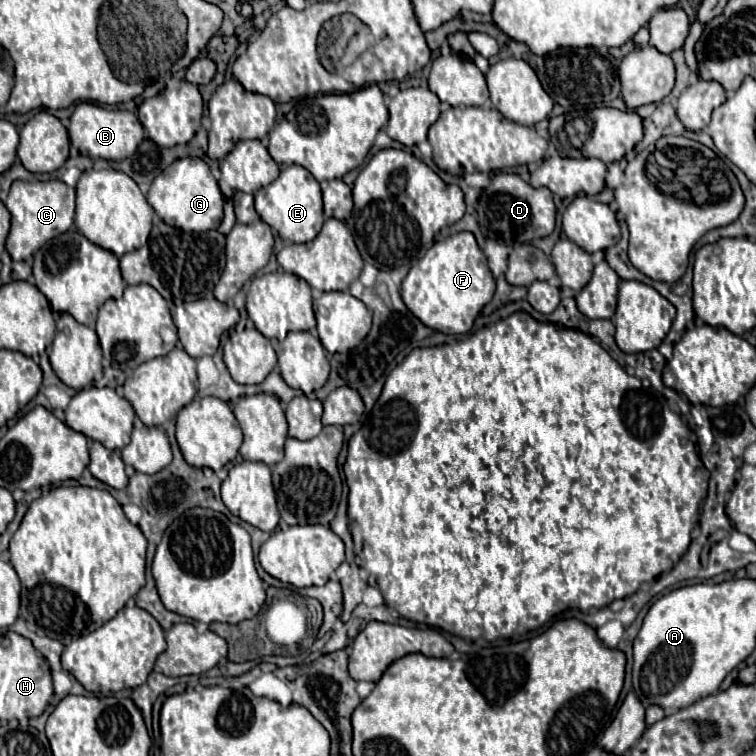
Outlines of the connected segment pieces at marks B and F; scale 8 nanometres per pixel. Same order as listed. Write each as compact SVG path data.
M81 102L81 104L77 104L77 108L71 116L69 138L71 138L71 144L83 156L117 162L117 160L129 158L137 150L137 146L145 138L145 130L143 130L141 122L137 120L137 116L129 110L109 110L109 108L103 108L99 104Z
M459 232L441 242L435 242L427 254L409 270L401 288L405 306L425 326L443 334L469 332L477 314L493 298L493 292L493 274L471 232Z

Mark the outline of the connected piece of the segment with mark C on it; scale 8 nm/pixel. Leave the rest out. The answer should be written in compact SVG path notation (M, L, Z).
M15 180L5 200L5 206L11 212L7 252L11 254L13 260L25 260L33 252L37 252L41 244L71 228L75 214L75 188L69 188L61 180L47 180L47 182Z

